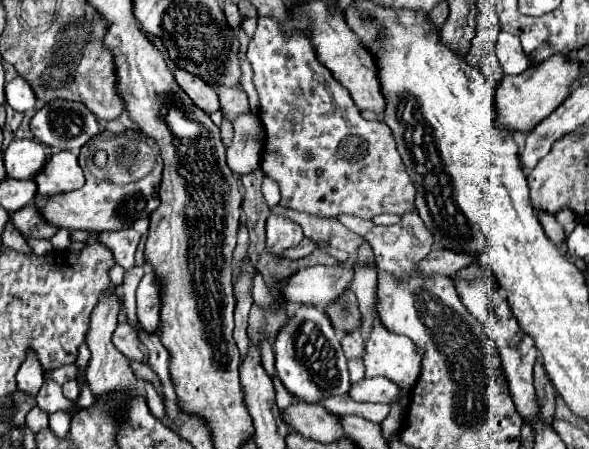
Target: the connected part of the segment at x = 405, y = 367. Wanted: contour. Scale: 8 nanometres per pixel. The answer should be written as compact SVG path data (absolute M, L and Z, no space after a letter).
M374 320L372 334L366 342L364 366L366 376L384 376L400 386L412 386L420 374L422 356L414 352L412 340L388 332L380 320Z

